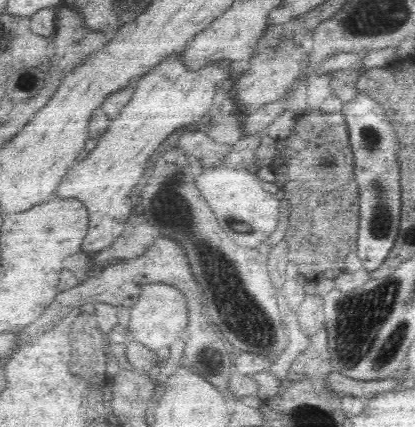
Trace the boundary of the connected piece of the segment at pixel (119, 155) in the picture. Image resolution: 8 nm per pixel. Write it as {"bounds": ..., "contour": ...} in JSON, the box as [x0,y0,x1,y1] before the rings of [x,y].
{"bounds":[52,54,230,265],"contour":[[[173,54],[156,64],[136,82],[133,98],[123,108],[123,112],[111,120],[95,150],[91,150],[91,154],[83,162],[73,166],[73,170],[67,170],[69,174],[65,174],[61,183],[57,184],[52,200],[53,196],[57,196],[57,199],[79,199],[87,209],[88,230],[81,242],[81,249],[95,265],[94,256],[109,246],[125,228],[126,220],[133,210],[129,195],[143,177],[149,156],[173,130],[195,120],[199,122],[208,115],[207,110],[216,92],[230,78],[229,63],[230,61],[223,59],[197,70],[189,70],[178,54]]]}

